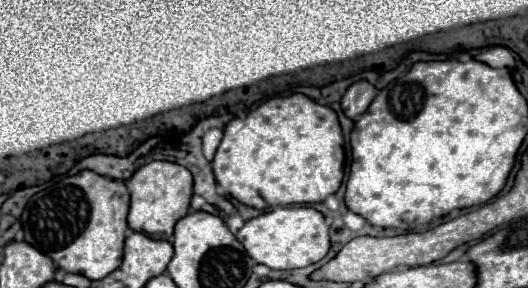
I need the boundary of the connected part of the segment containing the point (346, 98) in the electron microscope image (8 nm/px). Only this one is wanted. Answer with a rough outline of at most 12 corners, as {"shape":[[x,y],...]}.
{"shape":[[355,81],[341,97],[349,119],[367,111],[377,89]]}

